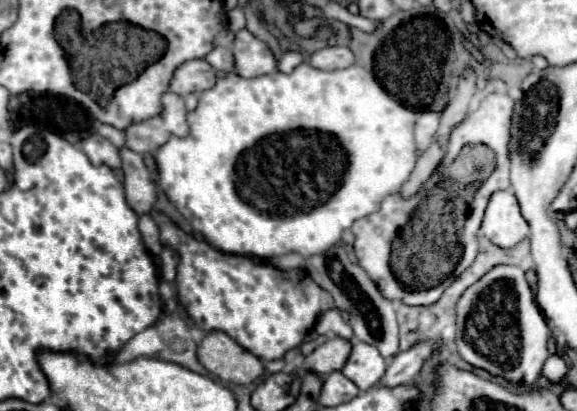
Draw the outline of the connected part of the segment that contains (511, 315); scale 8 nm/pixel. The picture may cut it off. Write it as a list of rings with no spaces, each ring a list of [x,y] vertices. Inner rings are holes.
[[[497,264],[473,286],[469,286],[457,302],[457,334],[459,354],[477,368],[511,382],[533,384],[547,360],[547,340],[551,332],[535,304],[533,292],[525,280],[525,272],[517,266]]]

